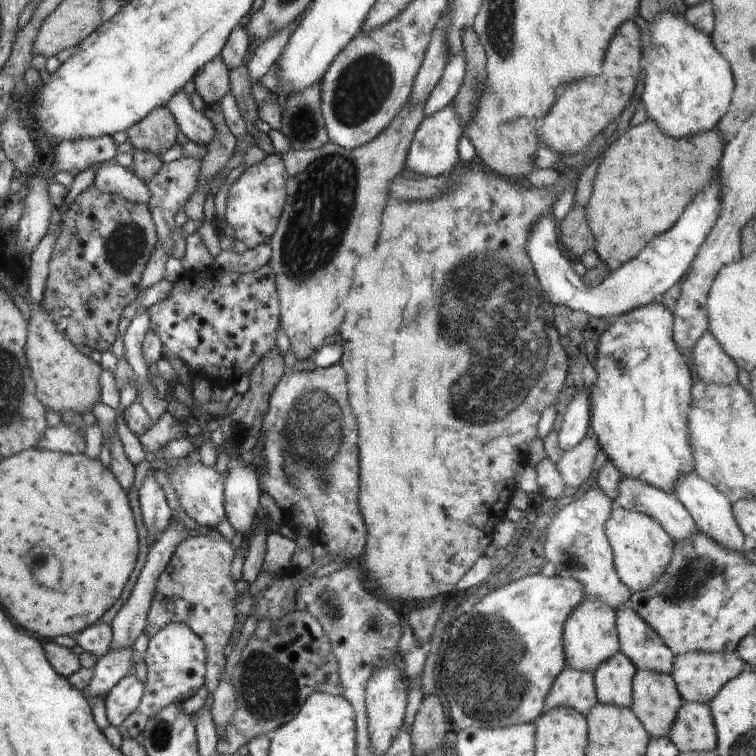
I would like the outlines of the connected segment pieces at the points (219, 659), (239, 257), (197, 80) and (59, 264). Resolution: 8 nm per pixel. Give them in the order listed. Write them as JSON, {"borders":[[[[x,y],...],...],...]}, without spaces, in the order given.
{"borders":[[[[217,529],[206,536],[188,537],[174,552],[166,571],[161,575],[150,604],[144,634],[152,638],[168,624],[186,624],[205,644],[205,693],[213,693],[222,678],[226,658],[224,648],[235,626],[235,582],[232,580],[234,548]]],[[[260,244],[253,249],[247,249],[243,253],[234,251],[220,251],[215,256],[216,268],[234,270],[238,273],[251,273],[262,266],[266,266],[272,256],[269,244]]],[[[218,54],[208,64],[204,64],[194,76],[195,94],[206,107],[218,104],[230,91],[229,68]]],[[[91,184],[81,192],[69,208],[62,212],[60,234],[49,260],[46,288],[41,300],[42,308],[57,323],[57,327],[74,344],[84,344],[92,350],[110,351],[118,336],[118,322],[124,308],[136,300],[140,293],[143,270],[156,248],[158,236],[150,207],[146,204],[126,202],[118,194],[102,192]]]]}

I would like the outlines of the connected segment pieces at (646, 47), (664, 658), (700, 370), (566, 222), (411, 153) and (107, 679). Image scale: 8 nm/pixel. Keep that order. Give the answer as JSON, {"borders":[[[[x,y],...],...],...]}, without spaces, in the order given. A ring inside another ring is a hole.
{"borders":[[[[660,12],[654,18],[654,22],[649,24],[648,32],[642,37],[642,40],[644,91],[639,98],[644,101],[648,118],[654,120],[654,124],[658,124],[658,128],[674,140],[692,138],[702,132],[716,129],[720,119],[728,112],[735,79],[731,64],[728,64],[724,56],[719,54],[710,36],[706,36],[704,32],[688,24],[684,15]]],[[[622,604],[616,614],[619,652],[624,654],[637,670],[672,674],[675,654],[666,643],[630,608]]],[[[710,331],[704,332],[704,336],[692,348],[690,356],[696,374],[706,384],[739,384],[737,364],[724,352]]],[[[573,204],[566,218],[558,225],[559,243],[579,260],[586,252],[594,251],[596,239],[590,230],[585,208]]],[[[450,105],[440,112],[435,112],[432,116],[425,117],[414,132],[414,138],[408,148],[404,170],[414,172],[414,176],[426,176],[426,178],[448,176],[460,164],[458,140],[463,135],[462,122]]],[[[127,648],[118,652],[108,651],[104,656],[97,657],[94,676],[90,684],[83,689],[91,700],[102,700],[109,690],[124,676],[132,671],[132,650]]]]}

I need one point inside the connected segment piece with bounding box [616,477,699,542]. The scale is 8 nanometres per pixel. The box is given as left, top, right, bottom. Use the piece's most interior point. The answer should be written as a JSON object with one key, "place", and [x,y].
{"place":[633,495]}

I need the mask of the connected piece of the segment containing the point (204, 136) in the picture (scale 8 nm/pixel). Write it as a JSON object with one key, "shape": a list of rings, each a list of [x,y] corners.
{"shape":[[[182,89],[170,98],[166,107],[174,115],[179,130],[188,138],[188,141],[199,146],[207,146],[214,141],[216,130],[204,112],[194,110],[191,100],[192,96],[188,96]]]}

